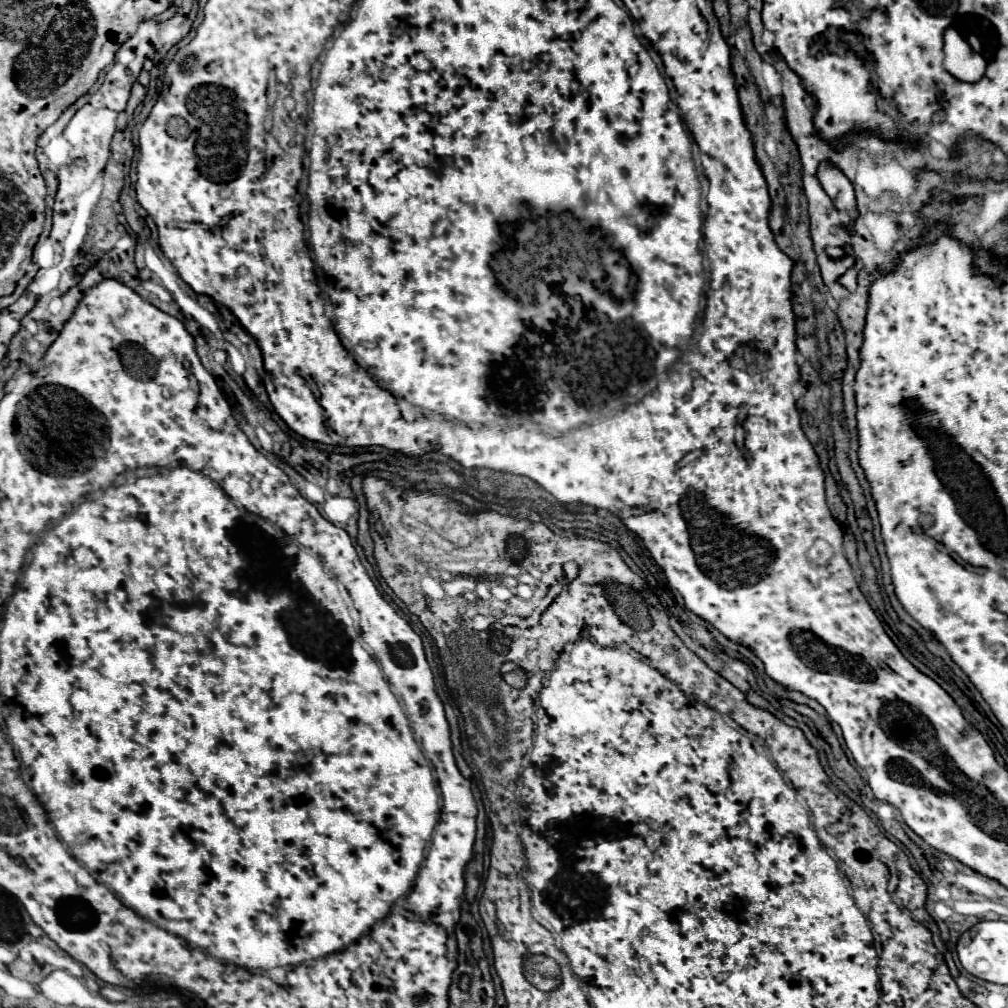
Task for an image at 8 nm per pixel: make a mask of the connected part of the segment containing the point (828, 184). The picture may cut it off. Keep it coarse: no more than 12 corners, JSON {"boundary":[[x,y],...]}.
{"boundary":[[819,165],[819,183],[839,211],[857,219],[855,191],[841,169]]}

